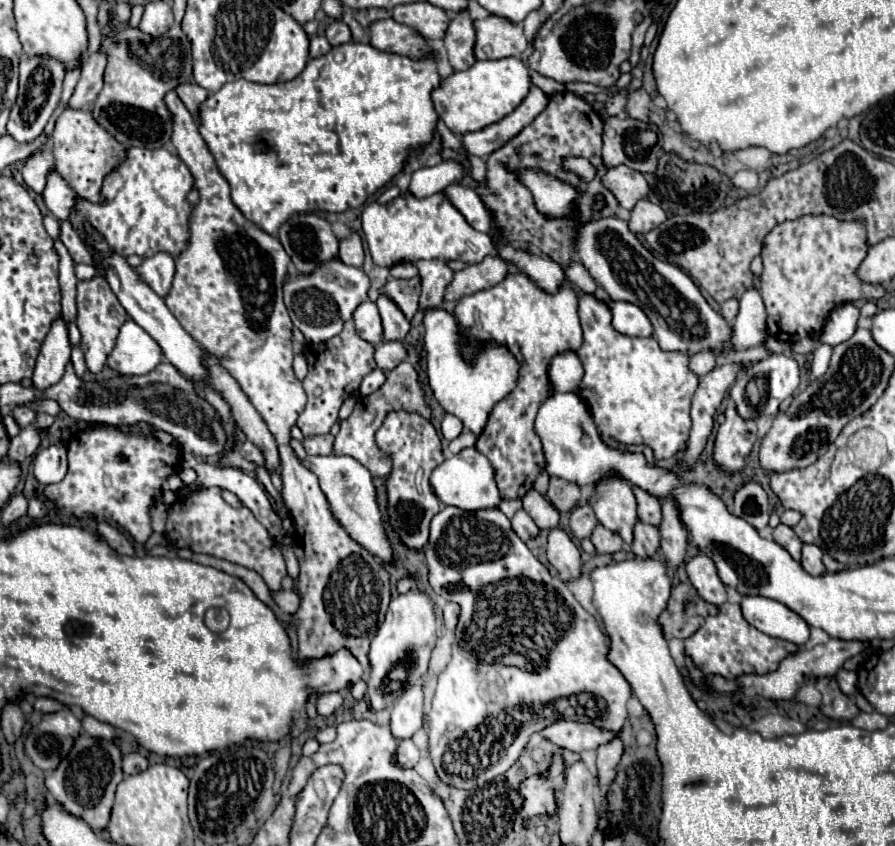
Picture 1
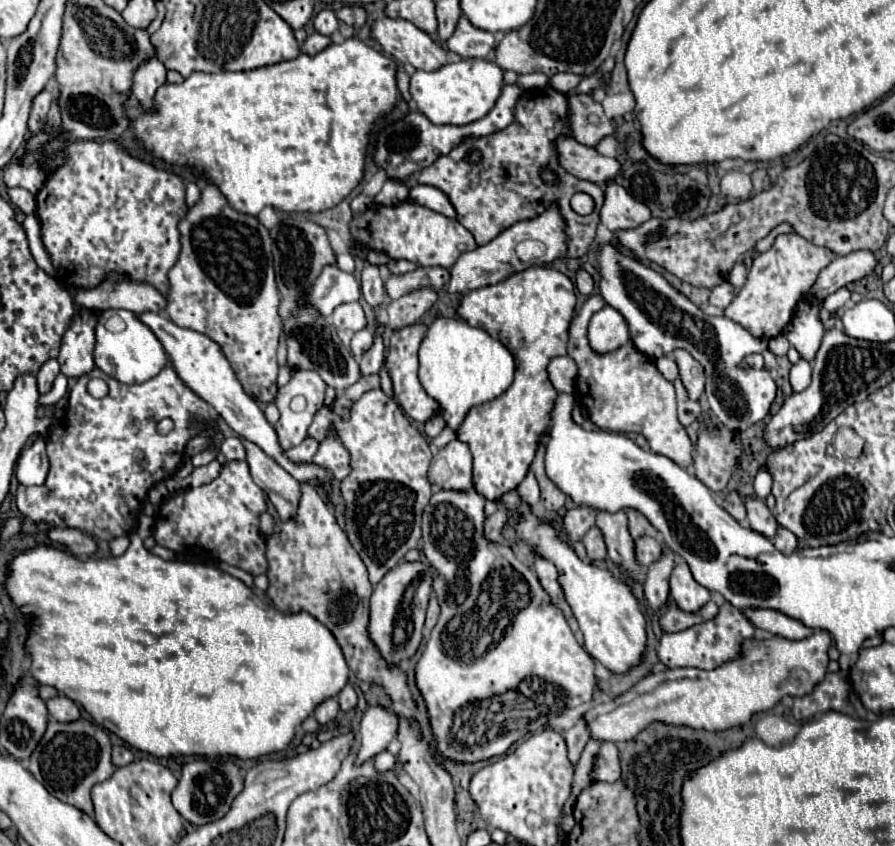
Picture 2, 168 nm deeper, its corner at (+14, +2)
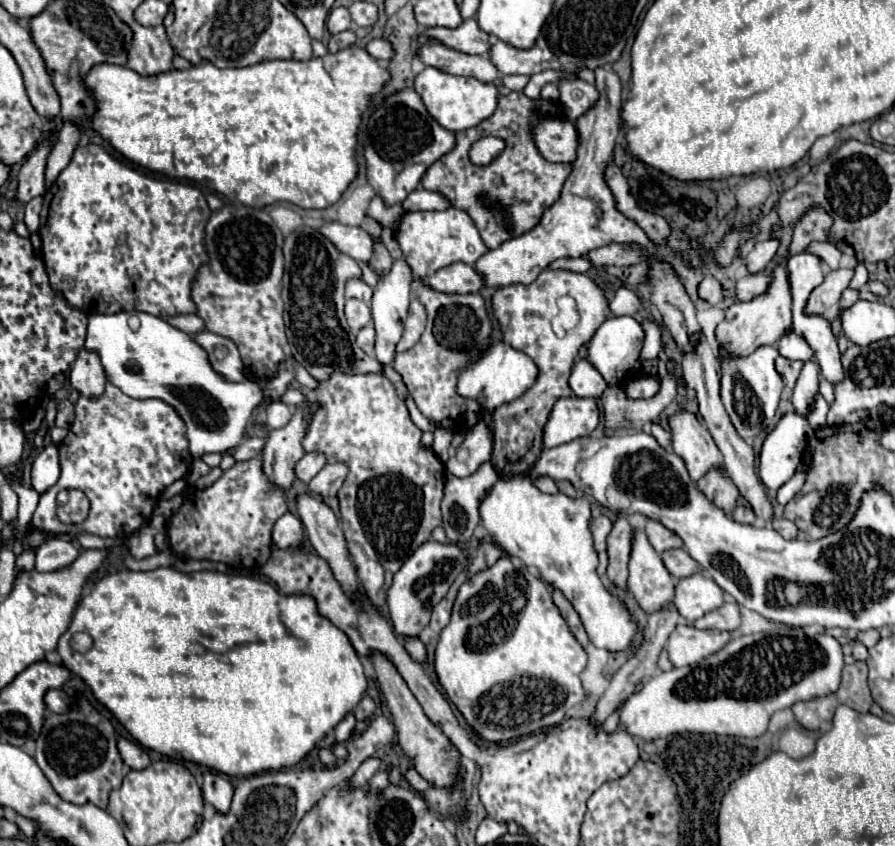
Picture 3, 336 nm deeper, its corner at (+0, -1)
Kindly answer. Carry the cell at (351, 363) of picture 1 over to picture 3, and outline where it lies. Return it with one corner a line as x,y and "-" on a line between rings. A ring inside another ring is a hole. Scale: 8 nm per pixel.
304,403
296,405
290,423
282,429
274,429
268,435
268,443
264,447
264,471
270,481
280,485
282,489
290,489
296,479
294,467
304,457
304,429
308,429
308,411

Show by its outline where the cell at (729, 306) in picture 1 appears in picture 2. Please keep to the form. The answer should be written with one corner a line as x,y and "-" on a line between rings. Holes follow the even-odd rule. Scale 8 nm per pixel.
722,282
722,284
718,284
716,288
712,288
710,304
714,304
714,306
718,306
718,308
724,310
724,308
732,302
734,296
736,296
736,288
734,288
730,282

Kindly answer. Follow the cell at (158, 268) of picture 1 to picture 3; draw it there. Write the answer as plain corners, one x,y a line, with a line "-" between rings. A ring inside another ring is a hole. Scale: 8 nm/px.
182,313
182,315
174,315
174,317
168,317
168,323
172,325
172,327
176,327
176,329
180,329
180,331
184,331
184,333
198,333
198,331
202,331
204,329
204,321
198,317
198,315
194,315
194,313

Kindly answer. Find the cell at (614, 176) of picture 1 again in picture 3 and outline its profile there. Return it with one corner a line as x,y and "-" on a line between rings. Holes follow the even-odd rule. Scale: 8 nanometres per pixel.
544,119
534,127
540,155
552,163
576,161
576,125
562,119

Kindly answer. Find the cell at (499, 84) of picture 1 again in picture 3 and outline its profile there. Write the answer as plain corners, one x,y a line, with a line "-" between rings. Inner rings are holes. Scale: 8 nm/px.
426,67
414,81
414,91
422,97
428,113
448,131
464,131
472,125
480,125
484,117
492,117
498,101
498,87
482,83
474,77
454,77
434,67

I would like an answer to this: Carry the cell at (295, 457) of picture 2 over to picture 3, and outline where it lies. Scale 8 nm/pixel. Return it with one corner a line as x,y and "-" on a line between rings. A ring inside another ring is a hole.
306,453
298,463
296,463
296,477
304,483
308,483
322,467
326,465
324,453

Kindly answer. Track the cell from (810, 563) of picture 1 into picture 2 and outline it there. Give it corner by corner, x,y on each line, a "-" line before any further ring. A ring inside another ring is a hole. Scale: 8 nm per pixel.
778,526
778,530
776,530
776,536
772,538
772,542
774,542
774,546
776,546
778,550
782,550
784,554
790,554
790,552
794,552
794,550
796,550
796,546
798,546
798,540
794,538
794,534
792,534
790,530
782,528
782,526

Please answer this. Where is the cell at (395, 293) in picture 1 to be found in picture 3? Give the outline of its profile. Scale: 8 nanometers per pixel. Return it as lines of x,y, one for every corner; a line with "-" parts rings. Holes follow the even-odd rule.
452,263
422,281
424,285
440,293
460,293
460,295
478,293
484,287
482,277
474,271
472,265
466,265
466,263

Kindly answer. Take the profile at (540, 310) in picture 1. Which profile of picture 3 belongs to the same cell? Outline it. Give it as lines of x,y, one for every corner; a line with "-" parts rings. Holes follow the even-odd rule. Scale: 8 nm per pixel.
544,269
530,285
500,287
492,297
492,311
496,321
500,323
504,341
510,343
514,349
530,355
538,367
536,383
522,397
500,405
492,415
492,465
496,465
496,471
502,477
528,475
542,453
542,431
556,401
560,397
574,395
568,385
574,359
580,347
590,339
590,335
596,333
600,323
608,317
608,301
588,275
-
564,295
576,299
580,321
568,321
562,333
554,333
550,321
556,315
556,299

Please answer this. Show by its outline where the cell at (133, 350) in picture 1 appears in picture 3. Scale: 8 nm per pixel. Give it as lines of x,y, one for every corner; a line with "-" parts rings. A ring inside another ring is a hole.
126,313
114,315
90,315
88,337
84,347
100,355
106,379
134,399
164,399
186,423
186,437
194,459
206,453
228,453
244,437
246,423
252,411
264,401
262,385
256,381
230,383
218,375
210,363
206,351
194,343
194,339
168,325
162,317
150,313
136,313
140,329
132,331
126,323

